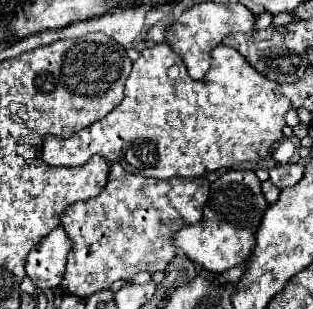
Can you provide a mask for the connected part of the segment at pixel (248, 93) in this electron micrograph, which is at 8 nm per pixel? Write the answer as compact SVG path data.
M156 44L140 52L140 58L132 66L132 74L126 80L124 100L102 120L76 132L70 138L46 136L42 144L42 158L52 166L80 166L94 154L104 156L108 162L120 162L124 170L168 180L174 176L200 178L220 168L230 168L248 160L262 160L280 140L286 126L284 114L290 110L290 100L278 94L280 84L268 80L256 72L240 52L230 46L216 46L212 50L212 62L204 78L194 80L188 76L182 58L168 48L168 44Z

